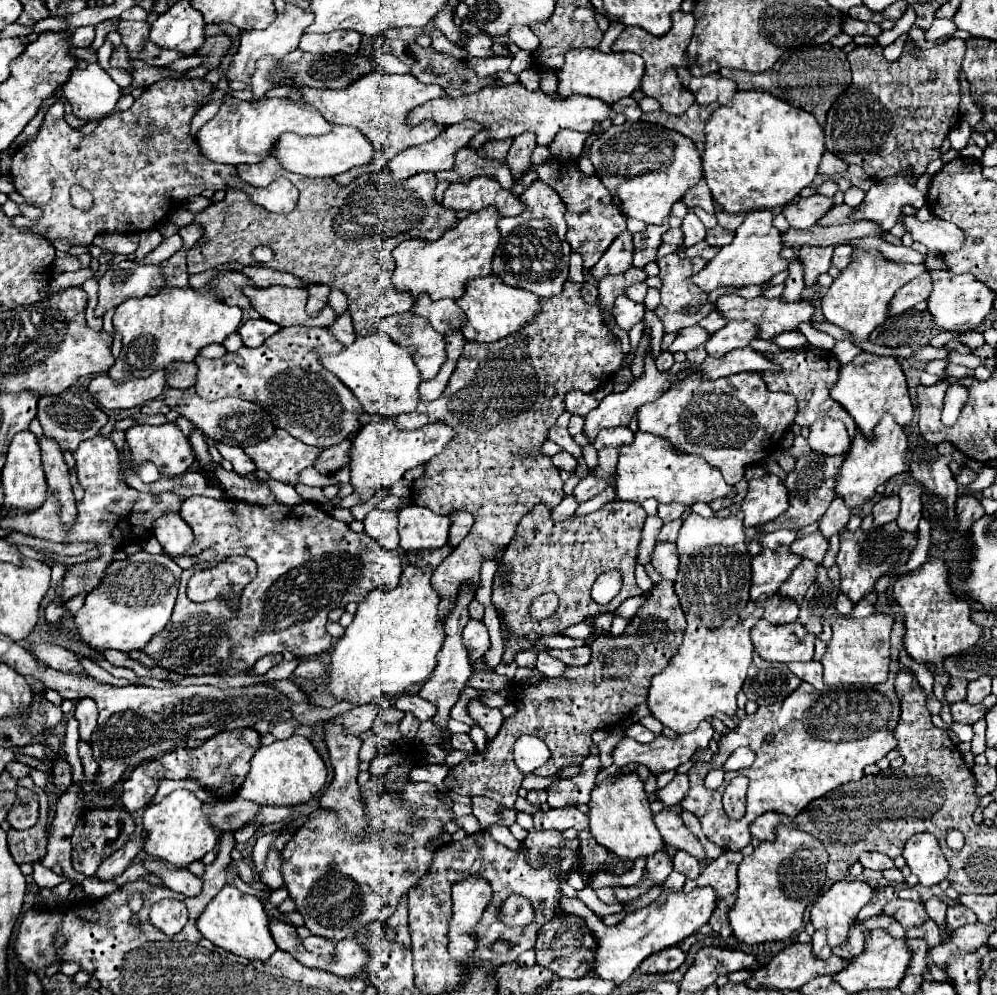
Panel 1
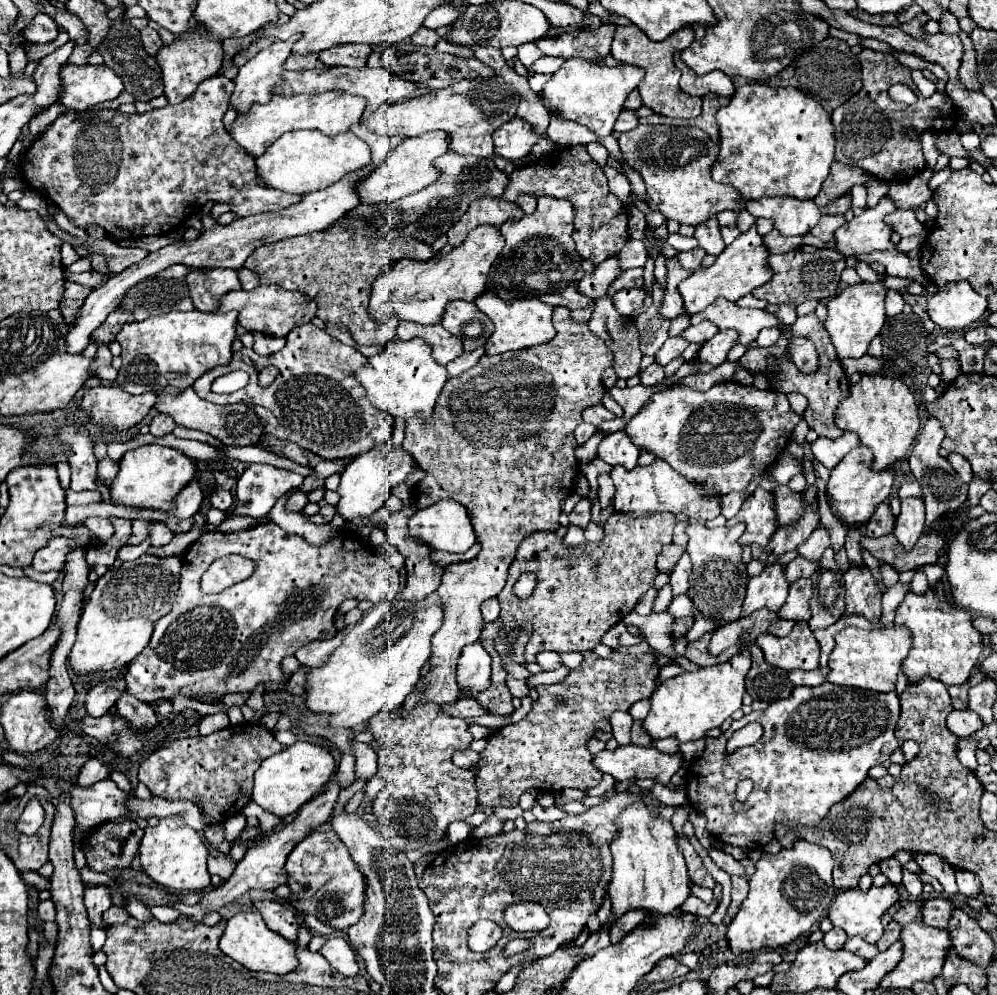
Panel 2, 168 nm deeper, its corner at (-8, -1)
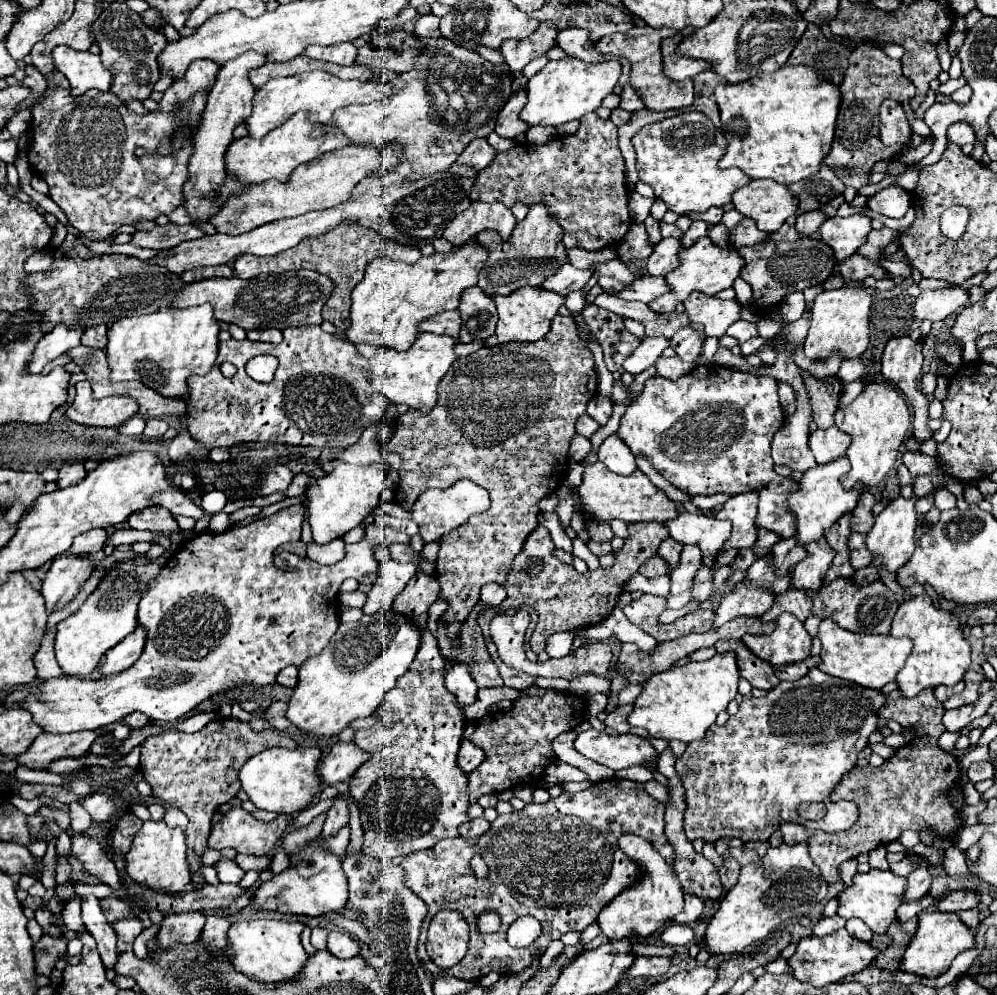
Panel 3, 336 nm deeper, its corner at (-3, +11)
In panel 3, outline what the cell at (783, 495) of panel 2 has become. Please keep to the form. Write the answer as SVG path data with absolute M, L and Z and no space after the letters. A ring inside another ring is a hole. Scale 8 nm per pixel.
M706 364L696 366L692 372L674 382L662 376L652 376L650 380L646 380L642 394L628 406L626 414L622 416L616 436L624 440L634 456L648 460L672 486L686 492L688 496L712 496L718 492L758 492L756 528L776 532L782 540L786 540L796 534L794 516L788 512L786 504L786 496L796 488L796 484L790 478L782 478L774 472L770 444L780 424L784 424L784 412L778 400L776 378L756 376L718 364Z

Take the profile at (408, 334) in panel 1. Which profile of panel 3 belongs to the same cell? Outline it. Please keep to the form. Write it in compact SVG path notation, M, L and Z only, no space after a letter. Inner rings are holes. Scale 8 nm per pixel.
M450 310L450 312L442 312L442 314L428 318L424 324L420 324L420 330L422 332L434 332L434 334L450 334L450 336L458 338L460 324L462 324L460 312Z

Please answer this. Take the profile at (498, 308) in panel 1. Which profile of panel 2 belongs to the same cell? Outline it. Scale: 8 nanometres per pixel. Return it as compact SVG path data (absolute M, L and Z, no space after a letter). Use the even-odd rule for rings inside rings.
M483 292L481 296L477 296L477 300L473 302L485 316L489 316L489 320L493 322L495 330L489 336L487 344L485 344L485 352L487 354L503 354L507 350L521 350L521 348L531 348L537 344L543 344L547 340L551 340L555 336L555 328L551 324L551 314L553 314L553 306L537 300L537 298L515 298L515 300L501 300L497 294L493 292Z

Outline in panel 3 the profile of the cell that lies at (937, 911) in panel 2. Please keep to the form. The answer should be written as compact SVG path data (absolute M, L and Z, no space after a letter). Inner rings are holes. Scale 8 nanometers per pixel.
M956 890L942 896L942 900L936 904L936 910L940 912L960 912L970 910L980 904L980 894L976 890Z

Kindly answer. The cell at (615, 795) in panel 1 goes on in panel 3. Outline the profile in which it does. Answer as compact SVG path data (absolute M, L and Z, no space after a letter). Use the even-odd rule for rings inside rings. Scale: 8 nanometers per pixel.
M624 834L618 840L620 850L636 860L640 868L644 870L644 878L636 884L636 888L624 890L620 896L616 896L604 910L600 912L596 924L600 926L602 934L608 940L624 940L624 938L638 938L646 940L658 930L664 930L672 918L682 910L684 906L684 894L680 890L680 884L676 880L676 874L672 868L668 868L666 860L654 850L654 846L646 840L640 840L640 836L634 834Z

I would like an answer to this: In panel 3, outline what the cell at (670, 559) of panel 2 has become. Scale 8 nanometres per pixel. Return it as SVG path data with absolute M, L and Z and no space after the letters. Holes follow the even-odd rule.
M656 554L656 556L652 556L646 564L640 566L640 574L646 576L646 578L658 578L658 576L664 576L664 574L668 574L668 564Z

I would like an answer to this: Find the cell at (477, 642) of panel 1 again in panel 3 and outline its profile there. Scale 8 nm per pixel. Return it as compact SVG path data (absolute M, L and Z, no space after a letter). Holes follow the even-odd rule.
M458 664L456 668L448 670L448 676L444 676L444 686L448 688L448 692L452 692L460 704L460 708L470 706L476 702L476 692L478 686L476 682L470 678L468 674L468 666Z

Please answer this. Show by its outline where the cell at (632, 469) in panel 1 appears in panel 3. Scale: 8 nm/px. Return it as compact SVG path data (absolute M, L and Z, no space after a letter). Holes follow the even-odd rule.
M602 462L586 464L582 484L576 488L576 494L580 498L580 514L584 522L598 520L598 522L610 524L612 520L622 520L626 524L636 524L636 522L648 522L648 520L666 522L678 516L676 504L668 500L664 492L654 488L652 482L640 470L636 470L630 476L622 476L622 474L610 472Z

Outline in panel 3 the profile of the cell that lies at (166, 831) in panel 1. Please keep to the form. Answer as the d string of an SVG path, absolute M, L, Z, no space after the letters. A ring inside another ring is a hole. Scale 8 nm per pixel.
M148 820L138 830L138 834L132 840L132 848L126 854L126 872L128 876L146 888L152 888L154 892L184 892L190 884L190 868L186 864L186 842L184 832L180 828L168 828L164 822Z

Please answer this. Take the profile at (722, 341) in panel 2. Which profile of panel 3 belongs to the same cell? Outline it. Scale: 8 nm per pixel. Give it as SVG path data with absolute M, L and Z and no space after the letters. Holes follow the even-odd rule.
M690 326L680 328L672 338L670 338L670 346L674 348L676 356L684 362L694 362L700 354L702 354L702 338L698 336L698 332Z

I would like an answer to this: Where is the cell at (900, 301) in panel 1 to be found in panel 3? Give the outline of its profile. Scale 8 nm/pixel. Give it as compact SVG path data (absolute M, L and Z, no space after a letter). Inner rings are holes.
M860 358L848 360L848 362L844 360L842 366L840 366L840 372L838 372L838 380L840 380L842 384L848 384L848 382L860 378L862 374L864 374L864 364L860 362Z

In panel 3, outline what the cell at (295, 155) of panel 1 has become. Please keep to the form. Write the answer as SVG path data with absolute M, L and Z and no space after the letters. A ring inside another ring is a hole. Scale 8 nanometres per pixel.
M298 112L288 122L284 122L282 126L278 126L276 130L272 130L270 134L266 134L260 140L252 138L252 136L234 140L226 152L226 172L244 184L246 182L256 184L256 182L264 182L270 178L286 182L296 166L306 164L306 162L322 156L324 152L330 152L330 150L336 150L336 148L350 144L344 134L336 132L336 128L332 128L334 134L328 134L326 138L314 140L314 138L310 138L310 132L314 128L318 128L318 124L310 122L306 114Z

